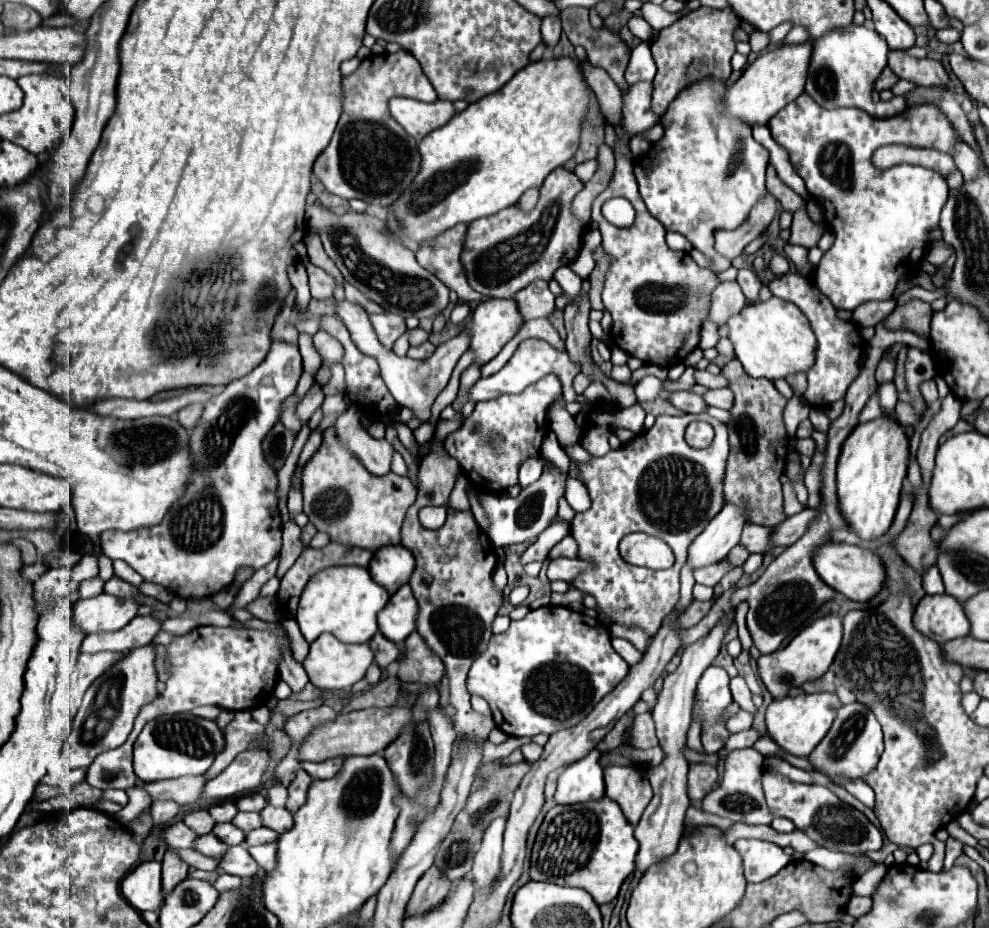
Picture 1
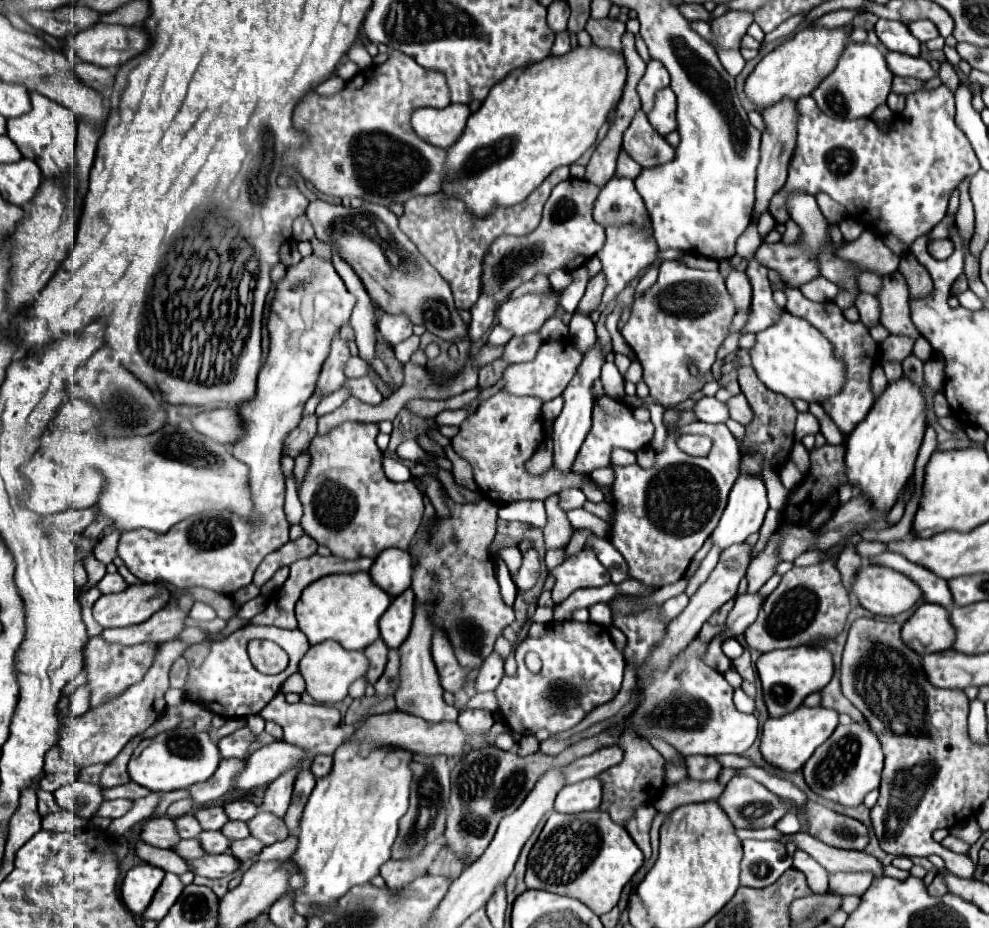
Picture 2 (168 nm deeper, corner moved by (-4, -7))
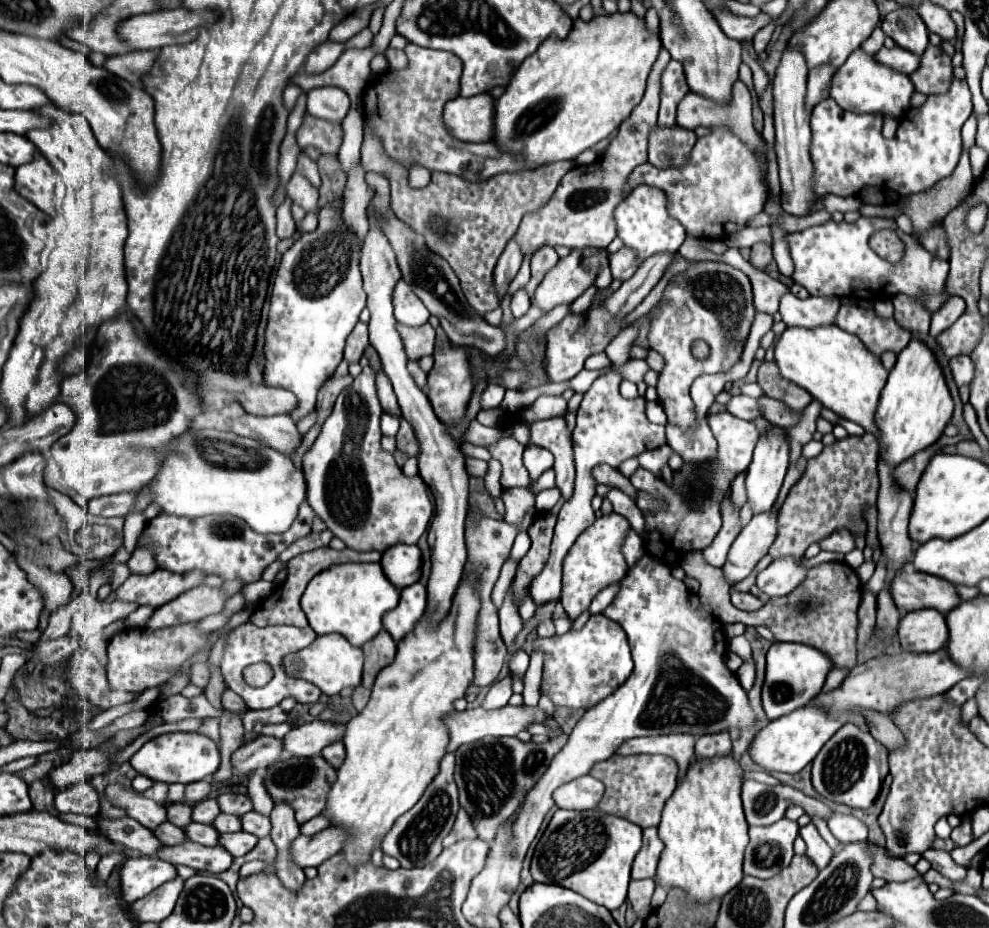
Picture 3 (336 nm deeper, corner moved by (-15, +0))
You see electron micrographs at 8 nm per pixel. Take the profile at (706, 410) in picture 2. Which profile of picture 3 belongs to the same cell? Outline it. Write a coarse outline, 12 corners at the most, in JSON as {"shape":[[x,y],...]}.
{"shape":[[735,395],[727,411],[739,419],[761,417],[761,405],[747,395]]}

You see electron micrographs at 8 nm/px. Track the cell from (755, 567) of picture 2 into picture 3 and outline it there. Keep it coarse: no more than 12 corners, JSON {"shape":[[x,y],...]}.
{"shape":[[841,439],[809,459],[781,507],[773,559],[839,529],[865,535],[879,443]]}

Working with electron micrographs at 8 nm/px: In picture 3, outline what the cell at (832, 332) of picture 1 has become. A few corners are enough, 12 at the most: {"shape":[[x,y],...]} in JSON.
{"shape":[[841,305],[837,325],[875,355],[899,353],[911,333],[873,309]]}

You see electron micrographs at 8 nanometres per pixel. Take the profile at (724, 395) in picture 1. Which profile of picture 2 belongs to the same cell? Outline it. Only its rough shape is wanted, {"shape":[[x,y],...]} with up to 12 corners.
{"shape":[[742,394],[728,400],[730,418],[748,424],[752,410]]}

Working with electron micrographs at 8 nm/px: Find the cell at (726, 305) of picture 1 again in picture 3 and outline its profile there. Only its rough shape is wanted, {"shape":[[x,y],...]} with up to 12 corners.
{"shape":[[769,245],[751,247],[751,265],[765,269],[773,259]]}

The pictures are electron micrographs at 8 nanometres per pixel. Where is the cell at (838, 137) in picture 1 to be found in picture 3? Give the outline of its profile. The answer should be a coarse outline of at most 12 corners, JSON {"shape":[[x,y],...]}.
{"shape":[[967,81],[893,139],[881,115],[813,107],[815,195],[921,193],[949,177]]}

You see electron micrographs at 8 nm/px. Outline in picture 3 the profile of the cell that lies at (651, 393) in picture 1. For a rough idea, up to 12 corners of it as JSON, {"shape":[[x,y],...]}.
{"shape":[[647,403],[647,417],[653,423],[667,423],[659,403]]}

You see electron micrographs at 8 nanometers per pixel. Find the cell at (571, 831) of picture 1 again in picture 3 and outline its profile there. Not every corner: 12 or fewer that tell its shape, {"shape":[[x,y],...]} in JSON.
{"shape":[[557,809],[531,861],[537,883],[609,911],[627,899],[641,827]]}

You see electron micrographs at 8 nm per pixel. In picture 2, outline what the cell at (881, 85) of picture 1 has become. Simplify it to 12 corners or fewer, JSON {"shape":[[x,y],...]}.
{"shape":[[894,76],[894,94],[912,94],[924,86],[922,80]]}

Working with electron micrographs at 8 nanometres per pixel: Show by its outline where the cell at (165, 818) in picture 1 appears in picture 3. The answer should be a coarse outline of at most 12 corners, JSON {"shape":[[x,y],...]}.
{"shape":[[211,781],[187,785],[185,801],[193,805],[211,793]]}

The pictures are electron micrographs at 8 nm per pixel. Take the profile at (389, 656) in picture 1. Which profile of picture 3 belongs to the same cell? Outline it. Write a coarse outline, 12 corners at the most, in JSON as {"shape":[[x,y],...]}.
{"shape":[[385,629],[361,649],[363,683],[371,689],[377,673],[393,661],[397,645]]}

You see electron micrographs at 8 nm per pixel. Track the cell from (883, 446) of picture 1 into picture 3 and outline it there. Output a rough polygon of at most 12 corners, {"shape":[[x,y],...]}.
{"shape":[[911,339],[875,413],[895,467],[943,435],[953,399]]}

